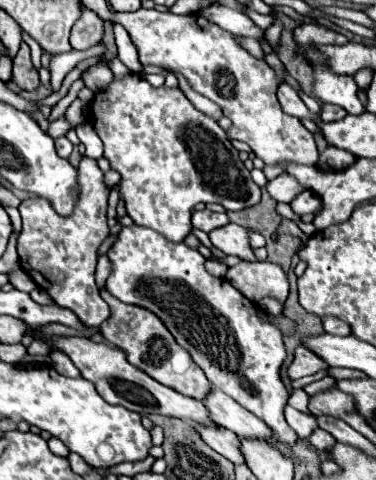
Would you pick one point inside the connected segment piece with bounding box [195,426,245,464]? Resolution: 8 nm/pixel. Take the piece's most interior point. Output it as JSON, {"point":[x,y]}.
{"point":[224,441]}

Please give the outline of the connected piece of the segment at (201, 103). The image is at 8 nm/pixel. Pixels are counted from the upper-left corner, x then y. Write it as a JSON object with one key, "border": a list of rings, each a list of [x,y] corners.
{"border":[[[171,72],[177,76],[177,79],[179,81],[179,88],[198,110],[212,117],[216,121],[223,116],[222,110],[219,106],[217,106],[217,104],[195,92],[187,82],[186,78],[180,74],[177,74],[176,72]]]}

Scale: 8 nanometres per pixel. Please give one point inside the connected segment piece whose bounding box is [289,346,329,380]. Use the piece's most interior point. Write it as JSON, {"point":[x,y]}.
{"point":[305,363]}

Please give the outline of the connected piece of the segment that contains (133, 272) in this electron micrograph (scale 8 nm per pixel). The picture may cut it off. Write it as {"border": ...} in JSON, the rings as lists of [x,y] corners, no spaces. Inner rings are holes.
{"border":[[[137,224],[121,228],[119,238],[111,246],[107,256],[113,262],[113,270],[107,278],[107,288],[111,290],[111,294],[127,304],[143,306],[155,312],[163,322],[167,322],[167,328],[171,330],[175,340],[191,354],[193,362],[205,372],[207,380],[215,388],[223,390],[243,408],[261,418],[269,428],[273,428],[279,440],[287,440],[287,444],[293,446],[297,442],[297,434],[287,426],[283,416],[283,410],[289,400],[289,388],[281,378],[281,366],[285,362],[283,334],[259,316],[261,308],[249,298],[245,298],[237,288],[233,288],[229,280],[211,276],[203,266],[205,258],[197,250],[189,248],[183,242],[169,242],[151,228]]]}

